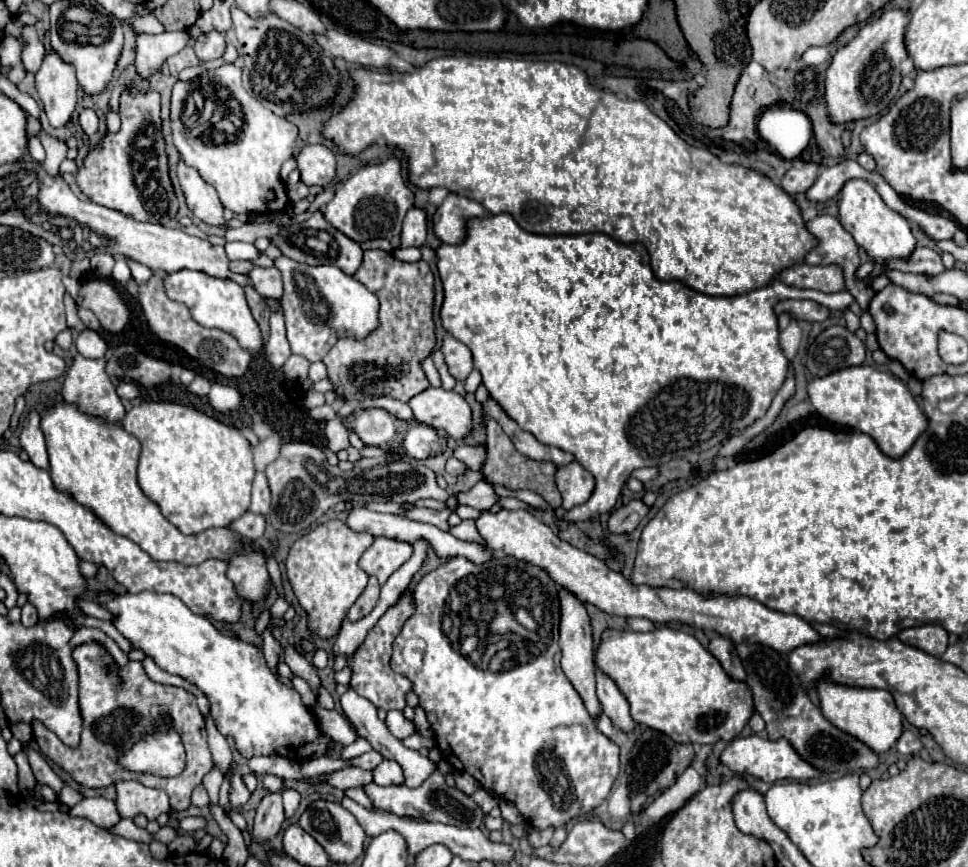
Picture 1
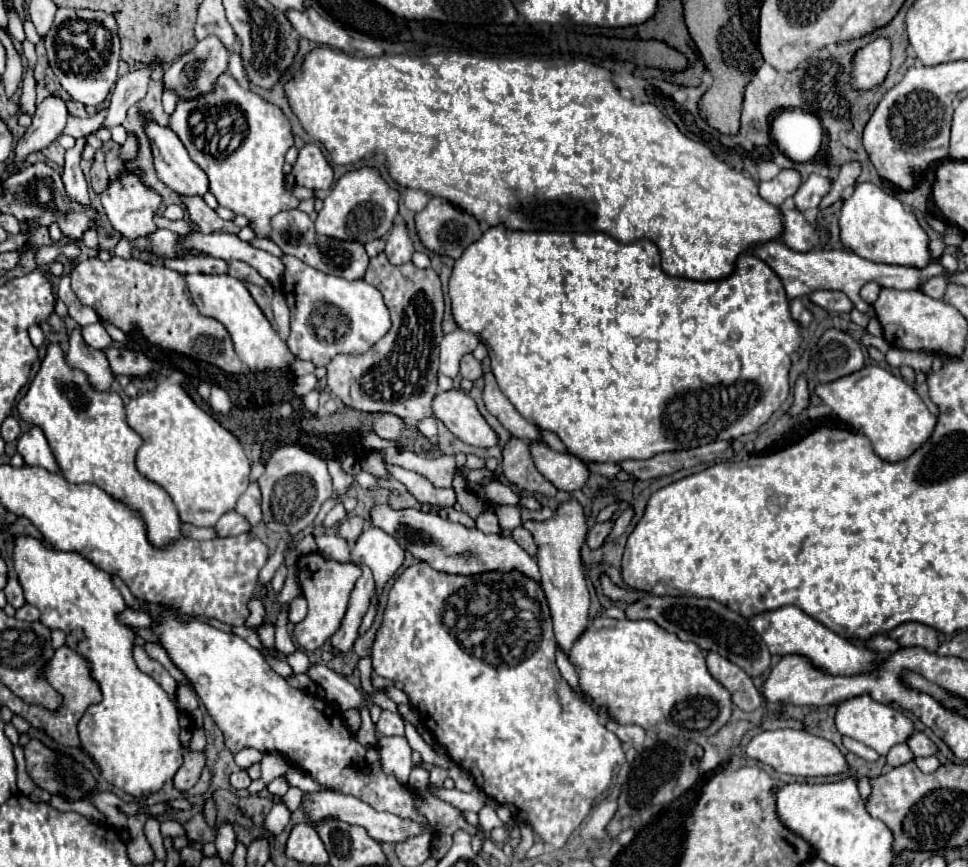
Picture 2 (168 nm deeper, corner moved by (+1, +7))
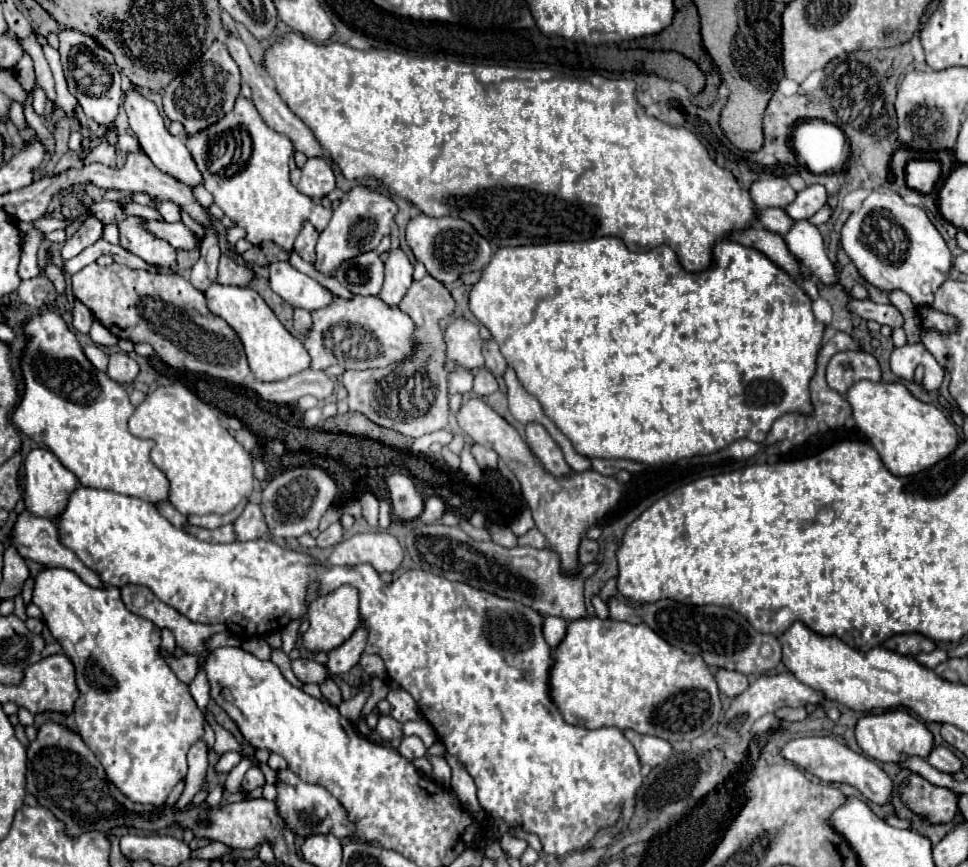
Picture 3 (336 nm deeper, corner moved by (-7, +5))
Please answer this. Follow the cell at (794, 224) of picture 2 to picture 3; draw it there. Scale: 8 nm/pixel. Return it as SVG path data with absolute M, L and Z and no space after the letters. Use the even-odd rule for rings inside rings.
M763 208L763 210L759 210L759 222L767 230L771 230L779 236L785 236L791 230L791 226L795 224L795 220L783 208Z

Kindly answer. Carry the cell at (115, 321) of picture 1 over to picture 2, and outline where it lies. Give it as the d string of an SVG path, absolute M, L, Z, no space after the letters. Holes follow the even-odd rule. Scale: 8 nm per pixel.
M113 256L107 262L89 258L79 262L71 270L71 290L81 304L93 308L103 322L129 334L129 328L137 330L147 342L163 350L179 352L201 362L209 362L225 370L227 374L247 372L245 364L233 350L233 342L225 326L213 318L203 316L187 296L187 284L183 274L165 266L143 264L139 260L125 260Z

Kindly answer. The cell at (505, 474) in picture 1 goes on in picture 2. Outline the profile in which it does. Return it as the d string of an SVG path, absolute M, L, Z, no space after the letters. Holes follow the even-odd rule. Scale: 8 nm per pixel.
M511 438L503 450L505 478L525 492L539 492L543 496L555 496L557 488L545 480L533 464L529 444L519 438Z

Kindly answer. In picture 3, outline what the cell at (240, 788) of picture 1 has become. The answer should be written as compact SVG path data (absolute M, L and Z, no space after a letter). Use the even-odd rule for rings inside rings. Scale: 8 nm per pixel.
M251 766L243 778L243 788L249 792L249 790L255 790L257 786L263 786L265 784L265 778L263 778L263 772L261 768L257 766Z

